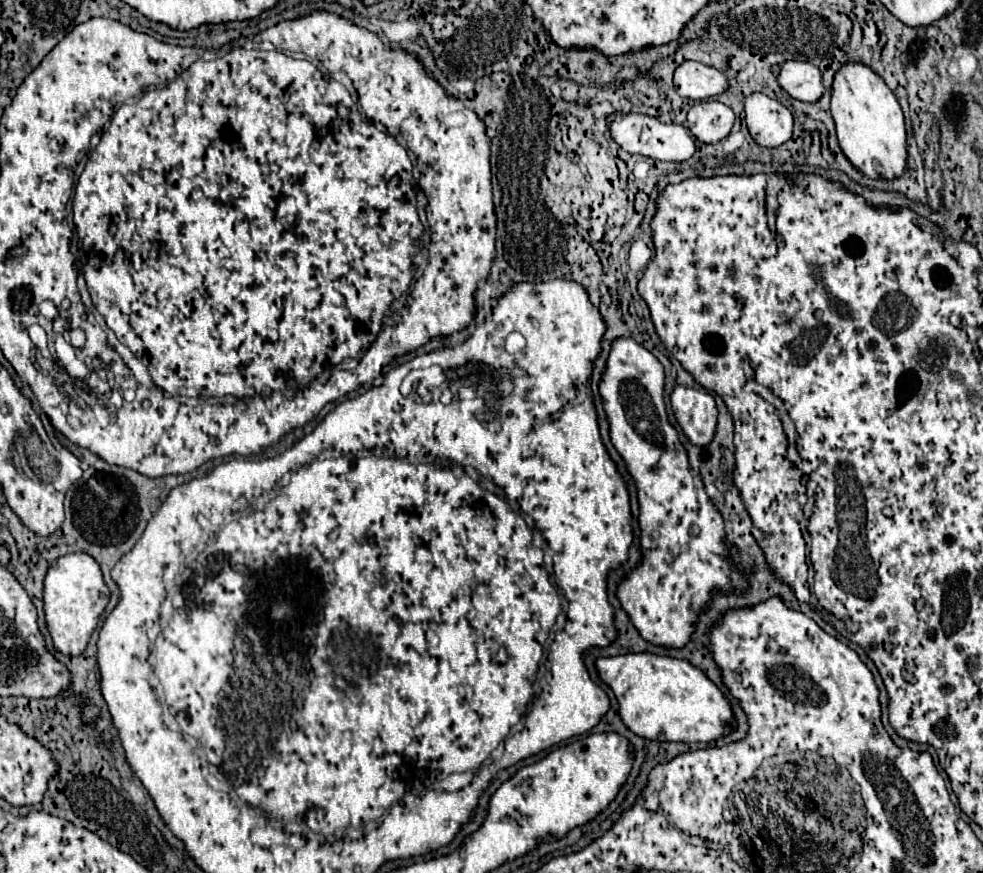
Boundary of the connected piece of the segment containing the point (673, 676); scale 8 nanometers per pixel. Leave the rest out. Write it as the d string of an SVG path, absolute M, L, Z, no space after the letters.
M626 653L598 657L600 679L614 691L622 723L636 735L658 741L710 743L728 733L730 703L722 691L694 665L654 653Z

